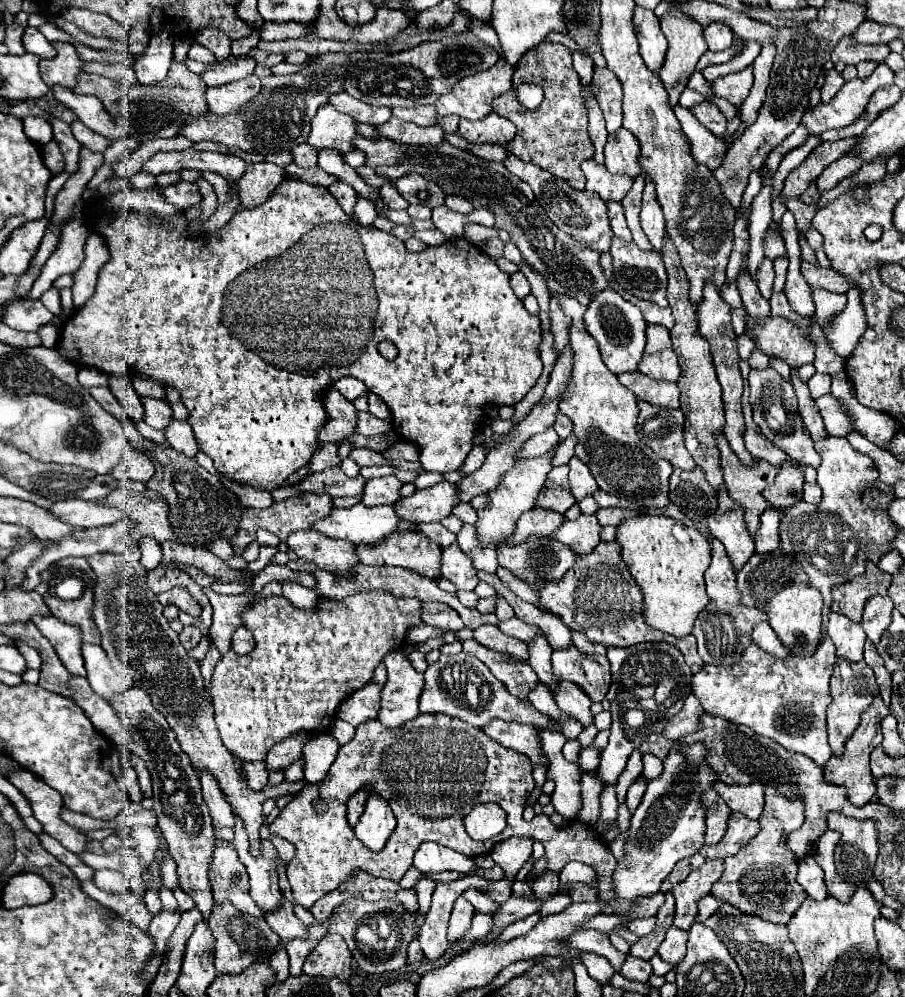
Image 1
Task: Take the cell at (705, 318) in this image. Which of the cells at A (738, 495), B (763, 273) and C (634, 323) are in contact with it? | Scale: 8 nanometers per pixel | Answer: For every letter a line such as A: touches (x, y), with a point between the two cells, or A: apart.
A: touches (735, 453)
B: apart
C: apart

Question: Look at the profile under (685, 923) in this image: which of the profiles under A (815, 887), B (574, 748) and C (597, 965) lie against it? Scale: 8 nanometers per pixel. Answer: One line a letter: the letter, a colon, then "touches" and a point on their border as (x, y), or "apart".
A: apart
B: apart
C: apart

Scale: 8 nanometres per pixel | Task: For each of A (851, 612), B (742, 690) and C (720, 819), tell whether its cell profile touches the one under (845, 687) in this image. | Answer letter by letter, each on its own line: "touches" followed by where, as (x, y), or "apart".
A: apart
B: touches (828, 706)
C: apart

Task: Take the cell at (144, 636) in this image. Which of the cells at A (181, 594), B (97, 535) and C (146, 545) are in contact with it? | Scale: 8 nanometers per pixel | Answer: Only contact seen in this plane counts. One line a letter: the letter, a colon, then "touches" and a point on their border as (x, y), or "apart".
A: touches (160, 601)
B: touches (111, 552)
C: touches (141, 562)

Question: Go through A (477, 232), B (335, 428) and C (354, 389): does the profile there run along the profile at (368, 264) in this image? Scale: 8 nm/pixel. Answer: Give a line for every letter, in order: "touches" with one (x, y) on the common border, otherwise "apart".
A: touches (468, 240)
B: touches (326, 413)
C: touches (354, 377)

